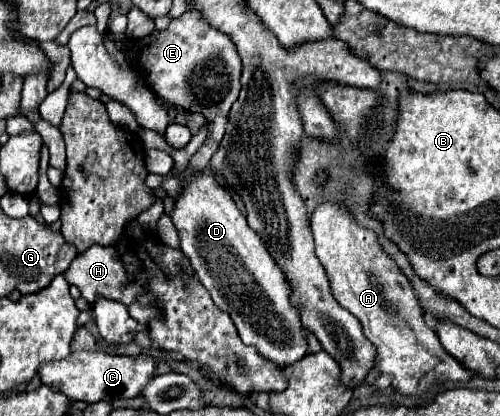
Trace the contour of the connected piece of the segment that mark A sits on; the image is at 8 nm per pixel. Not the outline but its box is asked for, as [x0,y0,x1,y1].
[312,202,476,396]

